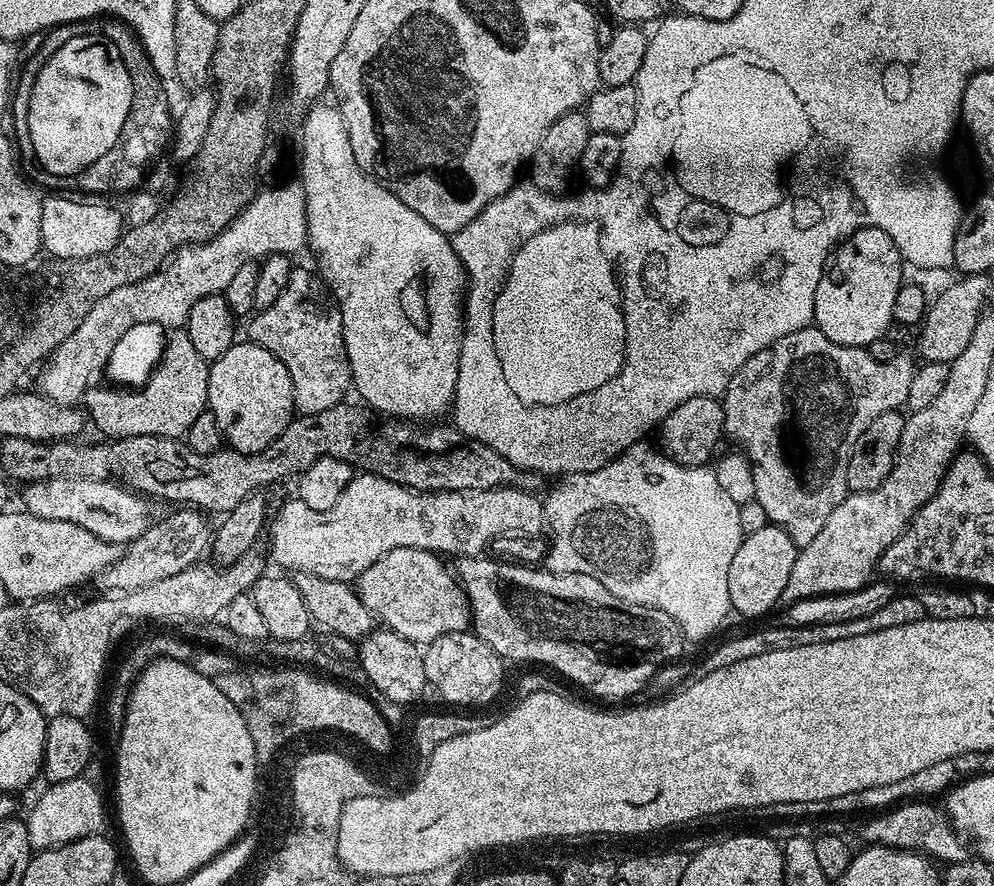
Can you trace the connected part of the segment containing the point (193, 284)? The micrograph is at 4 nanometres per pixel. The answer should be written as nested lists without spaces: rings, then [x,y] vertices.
[[[296,182],[280,184],[277,188],[261,187],[222,234],[205,244],[187,244],[153,276],[130,282],[130,286],[118,286],[118,290],[110,290],[106,298],[98,298],[98,302],[90,306],[86,318],[78,322],[78,330],[54,349],[39,369],[39,391],[55,404],[79,405],[84,393],[93,387],[95,380],[92,379],[105,371],[114,346],[130,327],[139,323],[160,323],[166,330],[184,328],[194,302],[223,294],[243,264],[259,261],[271,252],[296,254],[307,243],[304,189]]]

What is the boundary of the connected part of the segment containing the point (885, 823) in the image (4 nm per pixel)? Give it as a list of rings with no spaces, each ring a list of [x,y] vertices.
[[[901,802],[883,814],[872,814],[864,824],[865,845],[877,844],[883,848],[900,848],[903,852],[919,852],[933,861],[957,864],[969,859],[970,848],[959,832],[952,827],[951,820],[932,802]]]

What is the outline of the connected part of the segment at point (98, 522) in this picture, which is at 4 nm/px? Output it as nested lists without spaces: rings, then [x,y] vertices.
[[[54,478],[27,485],[23,489],[23,507],[39,520],[74,522],[90,534],[111,544],[127,546],[137,540],[150,525],[149,501],[136,492],[111,480],[90,478]]]

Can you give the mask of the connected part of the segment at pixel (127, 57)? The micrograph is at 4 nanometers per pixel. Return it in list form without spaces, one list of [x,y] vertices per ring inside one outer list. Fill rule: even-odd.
[[[112,18],[109,24],[102,28],[103,35],[118,46],[118,54],[122,54],[122,62],[126,62],[126,71],[130,74],[132,83],[132,101],[130,114],[126,118],[128,132],[148,132],[148,136],[121,136],[124,144],[128,144],[128,156],[136,156],[136,160],[148,160],[148,152],[156,152],[156,148],[148,148],[148,144],[156,144],[156,136],[164,132],[164,124],[174,124],[172,111],[164,97],[164,81],[154,70],[142,42],[127,24]],[[160,128],[160,132],[156,132]]]

